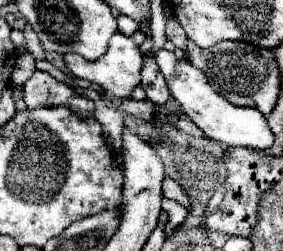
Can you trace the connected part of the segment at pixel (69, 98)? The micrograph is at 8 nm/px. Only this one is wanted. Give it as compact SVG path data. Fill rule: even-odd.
M35 72L23 88L23 100L29 110L35 110L37 106L67 106L79 118L91 118L95 114L95 102L91 98L77 94L71 86L55 80L47 72Z

